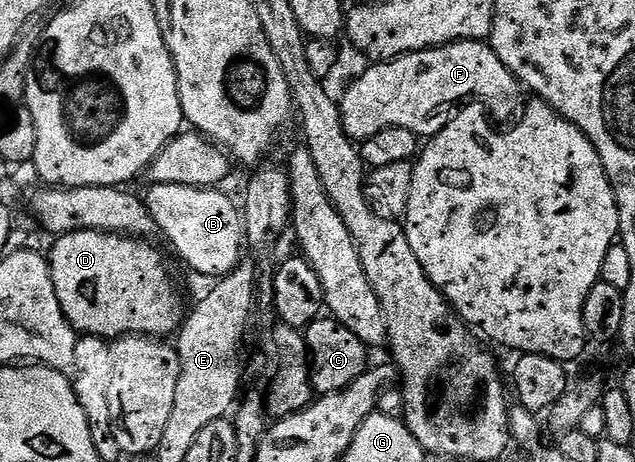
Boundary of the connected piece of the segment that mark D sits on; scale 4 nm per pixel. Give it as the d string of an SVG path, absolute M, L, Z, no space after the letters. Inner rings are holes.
M73 231L67 235L57 236L53 240L54 248L48 251L48 262L52 273L52 285L56 289L56 301L60 303L60 309L64 317L70 322L75 331L84 335L95 335L107 341L120 339L128 335L148 335L151 337L170 337L181 328L184 322L184 307L182 311L182 295L170 276L170 267L166 259L156 248L142 237L127 237L124 235L109 235L103 231Z

